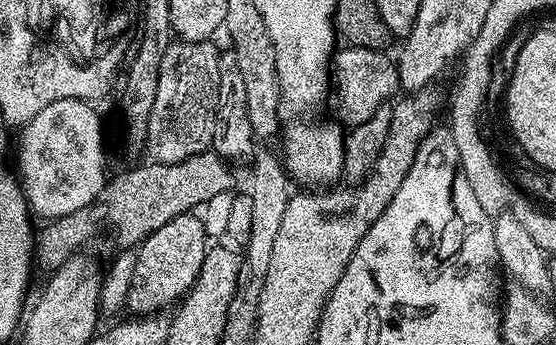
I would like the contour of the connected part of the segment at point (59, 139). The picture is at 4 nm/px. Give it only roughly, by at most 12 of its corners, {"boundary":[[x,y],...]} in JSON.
{"boundary":[[52,101],[21,124],[16,171],[42,221],[108,182],[102,119]]}

